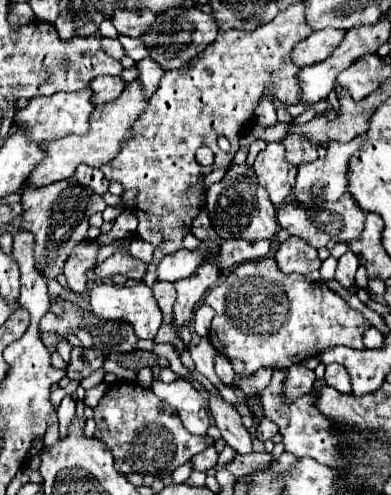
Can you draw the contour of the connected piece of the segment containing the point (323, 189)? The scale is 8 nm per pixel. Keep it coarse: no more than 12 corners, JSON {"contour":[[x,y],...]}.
{"contour":[[367,134],[331,142],[327,154],[299,164],[295,198],[305,206],[339,200],[351,156]]}

